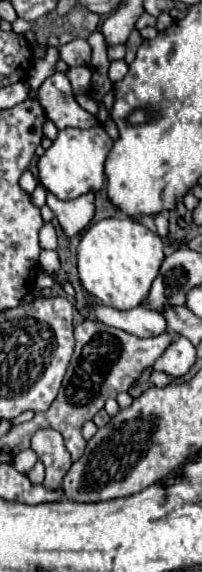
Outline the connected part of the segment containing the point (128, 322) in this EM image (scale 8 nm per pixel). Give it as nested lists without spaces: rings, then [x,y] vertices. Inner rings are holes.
[[[99,304],[93,312],[99,322],[119,328],[119,330],[125,330],[139,338],[151,338],[155,334],[167,332],[167,320],[159,312],[153,312],[145,306],[137,306],[133,310],[119,312],[115,308]]]

